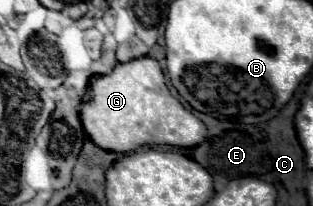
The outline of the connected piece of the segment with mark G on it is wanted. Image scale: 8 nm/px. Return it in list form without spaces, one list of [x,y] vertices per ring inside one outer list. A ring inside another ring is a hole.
[[[151,57],[119,63],[109,75],[93,77],[79,117],[91,141],[115,153],[127,153],[141,145],[197,147],[207,137],[207,127],[169,93],[163,71]]]

